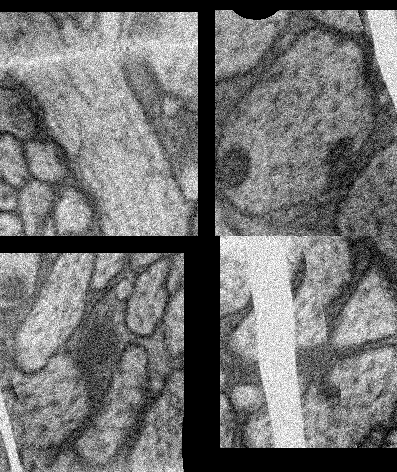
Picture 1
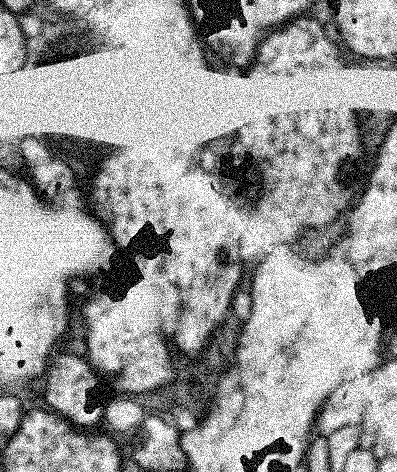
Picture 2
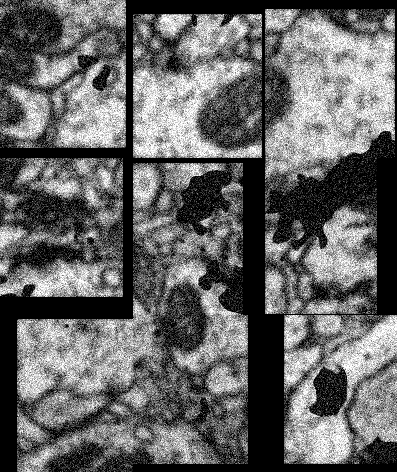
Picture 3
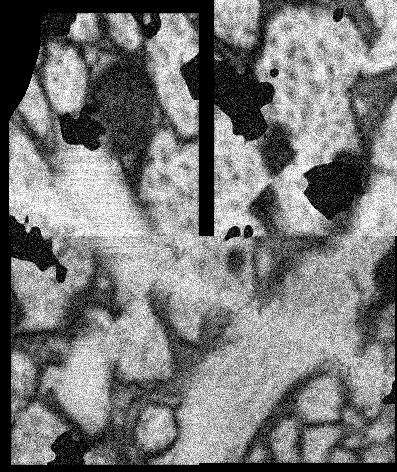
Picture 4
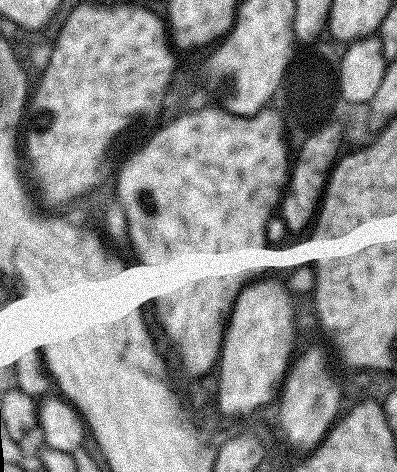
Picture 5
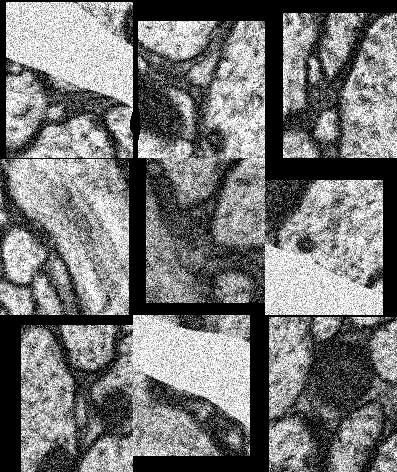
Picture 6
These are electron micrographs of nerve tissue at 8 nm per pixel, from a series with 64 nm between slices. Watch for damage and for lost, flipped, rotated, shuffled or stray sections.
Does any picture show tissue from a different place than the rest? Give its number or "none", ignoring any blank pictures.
3

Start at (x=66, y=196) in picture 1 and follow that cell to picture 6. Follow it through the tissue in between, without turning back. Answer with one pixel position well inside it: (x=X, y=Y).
(x=22, y=254)

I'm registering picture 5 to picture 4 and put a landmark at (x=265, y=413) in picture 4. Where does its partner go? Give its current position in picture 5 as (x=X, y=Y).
(x=110, y=460)

